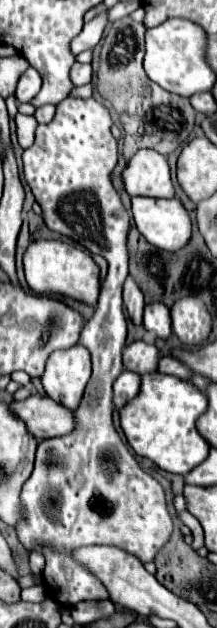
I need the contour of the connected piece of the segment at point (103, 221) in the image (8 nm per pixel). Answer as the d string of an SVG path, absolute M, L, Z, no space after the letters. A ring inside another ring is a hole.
M67 97L57 105L57 113L51 123L39 125L35 131L35 143L23 151L23 175L27 185L31 187L35 201L43 209L43 221L51 231L57 231L77 243L81 243L89 253L101 255L109 263L109 273L103 283L95 315L85 323L81 331L79 343L89 349L91 353L91 381L87 383L85 395L81 397L79 407L73 411L75 417L75 429L69 435L45 439L37 447L35 457L35 469L31 477L23 485L21 501L23 501L23 523L19 523L17 535L19 541L30 548L43 548L41 552L45 558L43 569L43 585L47 589L47 595L57 601L63 607L73 607L79 601L103 601L109 599L107 589L99 583L99 579L93 579L93 575L79 567L67 553L75 547L83 545L115 545L121 547L133 555L137 555L143 563L153 561L159 547L167 543L173 531L173 519L165 505L165 493L163 487L147 475L131 455L129 447L121 441L119 433L113 427L113 381L123 371L121 363L121 351L125 347L125 335L127 335L127 319L121 303L121 287L127 277L127 229L129 229L129 215L117 195L117 191L111 185L111 171L117 165L117 139L111 135L113 119L109 111L91 99L73 99ZM51 545L55 551L51 551Z

